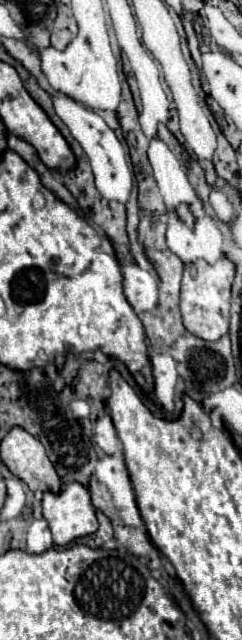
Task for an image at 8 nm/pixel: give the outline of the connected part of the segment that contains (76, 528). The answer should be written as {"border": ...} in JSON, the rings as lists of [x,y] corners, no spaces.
{"border":[[[66,483],[60,493],[44,493],[42,515],[50,525],[54,545],[60,547],[98,529],[90,493],[80,483]]]}

